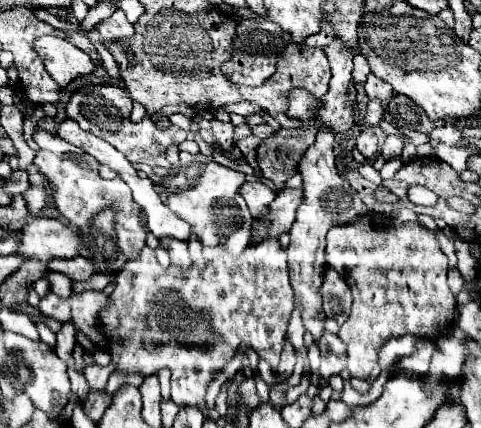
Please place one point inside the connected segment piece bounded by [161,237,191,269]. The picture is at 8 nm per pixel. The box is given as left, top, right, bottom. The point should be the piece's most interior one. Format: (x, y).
(179, 252)

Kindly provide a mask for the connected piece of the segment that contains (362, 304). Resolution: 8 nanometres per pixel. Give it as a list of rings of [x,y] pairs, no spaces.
[[[363,215],[359,221],[351,225],[341,225],[337,229],[331,229],[327,233],[327,265],[337,271],[353,293],[353,307],[349,321],[341,327],[339,337],[347,345],[347,363],[349,363],[349,375],[361,377],[361,371],[373,371],[377,363],[377,351],[379,347],[389,341],[391,337],[401,335],[431,335],[434,330],[444,331],[454,321],[457,303],[455,295],[451,293],[447,285],[447,255],[441,251],[439,241],[435,239],[435,233],[427,227],[421,227],[419,223],[403,223],[399,227],[385,227],[377,221],[385,221],[381,215]]]

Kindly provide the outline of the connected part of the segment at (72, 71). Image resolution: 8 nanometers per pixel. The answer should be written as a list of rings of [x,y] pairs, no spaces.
[[[41,37],[35,43],[35,51],[43,59],[47,73],[61,89],[65,89],[71,81],[79,77],[95,73],[97,69],[87,53],[59,37]]]

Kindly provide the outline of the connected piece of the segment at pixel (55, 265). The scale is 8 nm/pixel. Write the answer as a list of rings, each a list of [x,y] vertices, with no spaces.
[[[73,257],[73,259],[57,259],[47,263],[49,271],[57,271],[67,275],[73,281],[87,281],[87,277],[93,273],[93,261],[83,259],[83,257]]]

